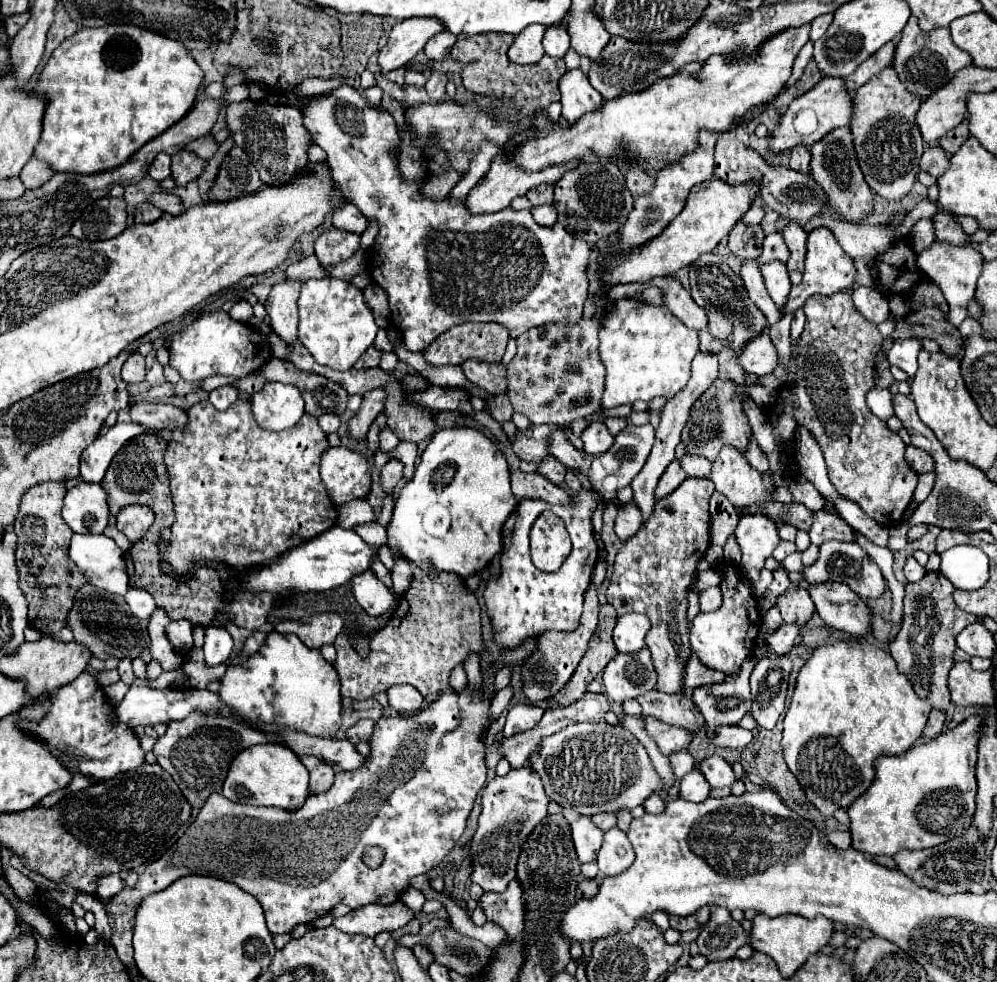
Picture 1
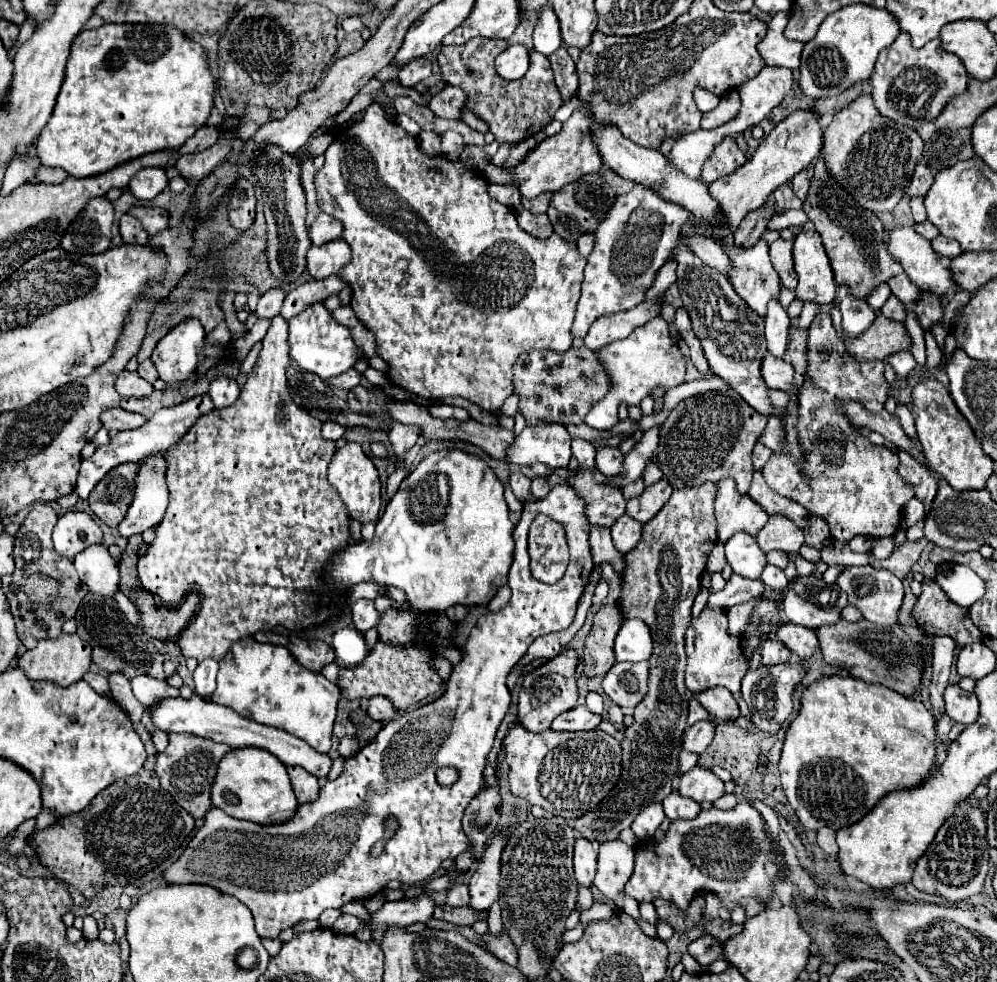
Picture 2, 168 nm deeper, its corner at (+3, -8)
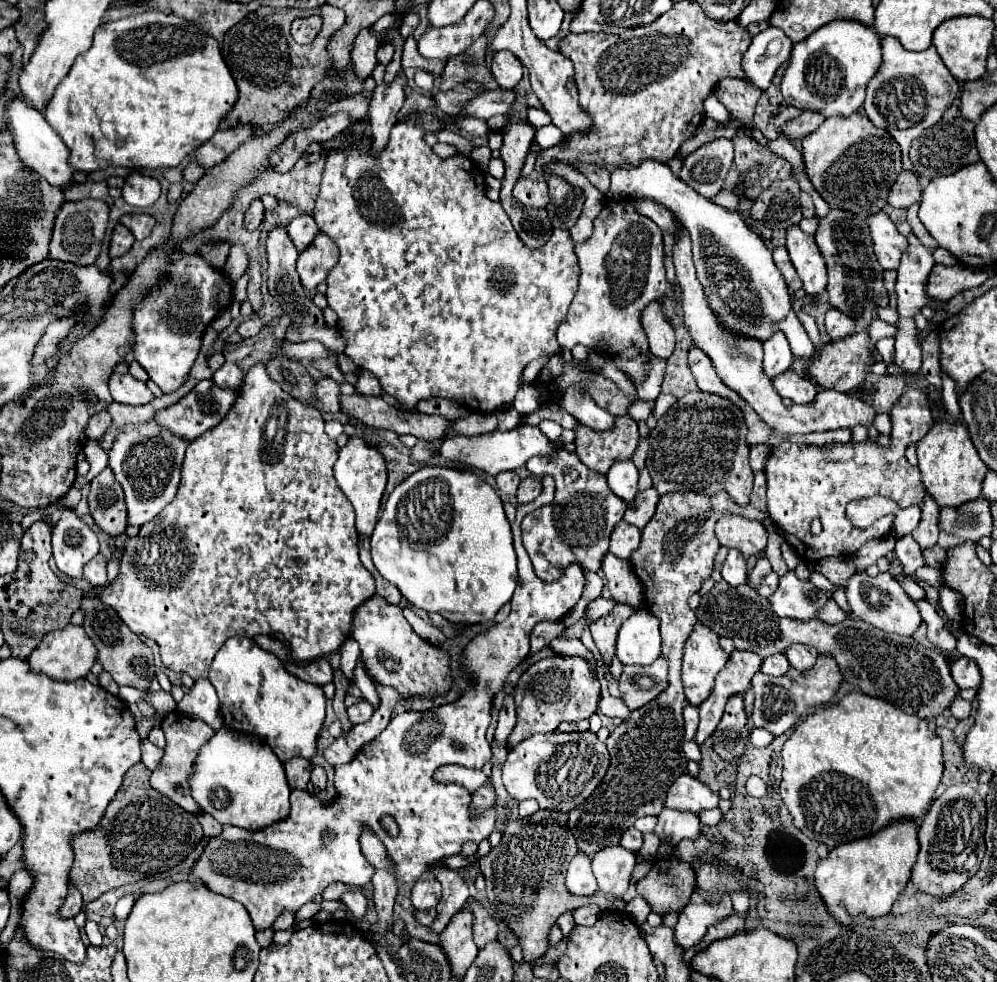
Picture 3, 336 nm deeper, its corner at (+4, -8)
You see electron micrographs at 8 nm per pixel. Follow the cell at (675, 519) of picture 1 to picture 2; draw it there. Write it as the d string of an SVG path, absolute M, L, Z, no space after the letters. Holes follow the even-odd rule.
M705 483L701 487L675 489L655 519L643 525L643 537L633 551L625 555L619 605L623 617L643 619L653 633L655 651L649 659L651 679L645 699L635 707L633 725L621 739L621 779L613 791L591 811L581 815L573 829L599 847L619 837L633 819L651 803L661 803L673 791L673 779L679 775L679 753L687 729L687 687L683 683L685 667L685 631L691 623L691 605L699 593L707 555L715 545L713 501L719 487Z

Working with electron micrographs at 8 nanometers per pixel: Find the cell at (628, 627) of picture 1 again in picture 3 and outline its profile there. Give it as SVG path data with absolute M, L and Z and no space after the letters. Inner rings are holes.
M638 609L630 615L618 633L616 657L622 665L650 665L660 657L660 629L658 619L646 609Z

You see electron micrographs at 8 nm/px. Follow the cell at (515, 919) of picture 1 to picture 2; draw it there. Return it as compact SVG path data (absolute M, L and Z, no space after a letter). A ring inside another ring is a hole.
M445 905L445 907L437 907L433 917L449 921L453 925L469 925L471 927L475 921L487 917L487 913L475 913L469 907L449 907L449 905Z

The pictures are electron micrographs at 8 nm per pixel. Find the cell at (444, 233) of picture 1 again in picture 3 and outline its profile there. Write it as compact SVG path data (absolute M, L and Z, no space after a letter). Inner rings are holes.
M420 115L414 121L396 123L390 133L388 145L382 151L378 151L378 155L374 155L374 151L370 151L370 149L368 151L362 151L362 149L332 151L326 155L326 167L322 173L320 193L316 199L314 213L312 213L318 227L340 249L340 261L328 275L326 297L328 297L328 305L338 313L338 331L346 339L346 355L358 367L374 373L374 377L380 381L382 389L388 395L396 397L400 403L404 403L408 409L414 409L420 399L444 397L444 399L464 403L468 409L478 411L478 413L494 413L502 405L510 405L514 401L522 371L530 361L560 353L556 331L558 331L558 323L562 323L562 319L566 319L566 311L570 309L570 303L578 291L578 259L574 255L572 237L564 229L554 229L552 239L540 249L526 247L518 239L504 207L498 201L492 201L486 197L484 173L476 167L476 163L464 155L454 155L454 157L442 159L424 143L422 135L429 134L431 129L440 130L443 128L436 117Z

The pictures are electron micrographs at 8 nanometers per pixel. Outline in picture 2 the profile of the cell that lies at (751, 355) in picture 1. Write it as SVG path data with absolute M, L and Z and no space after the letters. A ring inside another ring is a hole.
M767 353L763 361L763 379L771 389L779 389L785 393L797 393L801 385L795 379L795 369L785 359L775 359Z

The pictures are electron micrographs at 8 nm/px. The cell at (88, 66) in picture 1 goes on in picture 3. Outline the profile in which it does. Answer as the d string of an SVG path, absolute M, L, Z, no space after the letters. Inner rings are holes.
M146 11L112 23L94 33L92 47L78 55L66 79L58 85L44 117L70 151L70 167L82 173L114 167L176 167L188 153L206 143L220 119L238 97L236 83L226 67L218 43L194 23L162 11Z

